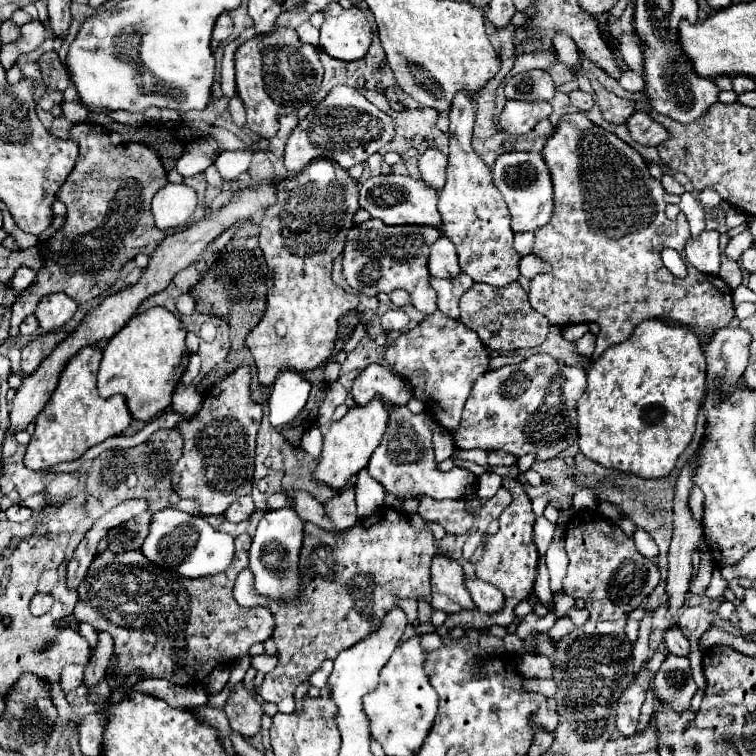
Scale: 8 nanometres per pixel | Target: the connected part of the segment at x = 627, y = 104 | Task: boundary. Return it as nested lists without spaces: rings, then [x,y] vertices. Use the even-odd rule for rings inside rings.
[[[591,80],[591,84],[593,84],[593,90],[595,90],[595,100],[597,100],[605,120],[613,122],[613,124],[625,124],[627,118],[635,112],[635,102],[611,94],[597,80]]]

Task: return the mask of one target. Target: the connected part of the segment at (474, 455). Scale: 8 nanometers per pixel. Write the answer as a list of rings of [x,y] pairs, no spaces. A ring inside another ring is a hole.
[[[455,448],[455,452],[457,452],[463,460],[475,462],[475,464],[479,464],[479,466],[485,468],[485,470],[491,470],[491,466],[489,466],[489,462],[487,462],[487,452],[483,452],[483,450],[459,450],[459,448]]]

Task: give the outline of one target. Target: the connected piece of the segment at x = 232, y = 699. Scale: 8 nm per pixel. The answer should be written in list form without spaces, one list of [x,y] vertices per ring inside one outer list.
[[[241,682],[233,686],[231,696],[225,702],[225,714],[231,722],[231,728],[243,736],[253,736],[261,730],[263,710],[255,696],[247,692]]]

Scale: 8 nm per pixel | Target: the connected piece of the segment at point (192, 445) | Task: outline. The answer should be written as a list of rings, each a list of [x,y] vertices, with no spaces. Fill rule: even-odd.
[[[241,366],[231,376],[215,384],[203,402],[203,408],[179,424],[185,438],[183,456],[177,460],[171,476],[171,488],[181,498],[195,498],[201,504],[203,516],[221,516],[231,502],[251,494],[255,436],[261,424],[263,408],[251,400],[249,368]]]

